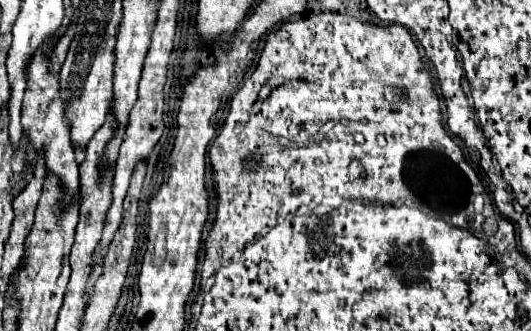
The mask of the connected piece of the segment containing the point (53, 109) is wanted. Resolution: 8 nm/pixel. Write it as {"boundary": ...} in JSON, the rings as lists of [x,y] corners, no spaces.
{"boundary":[[[33,55],[33,63],[29,63],[27,71],[27,91],[23,99],[23,133],[31,139],[37,153],[45,145],[45,165],[49,171],[57,173],[67,189],[67,199],[75,199],[79,187],[79,169],[75,163],[73,145],[69,143],[69,123],[65,123],[65,103],[61,103],[59,95],[59,73],[53,75],[49,71],[49,59],[41,59],[41,55]]]}

